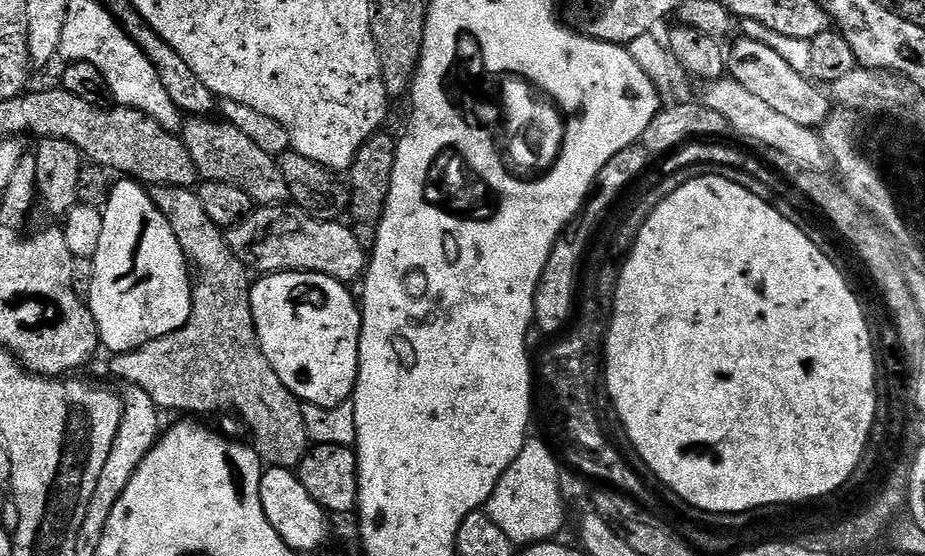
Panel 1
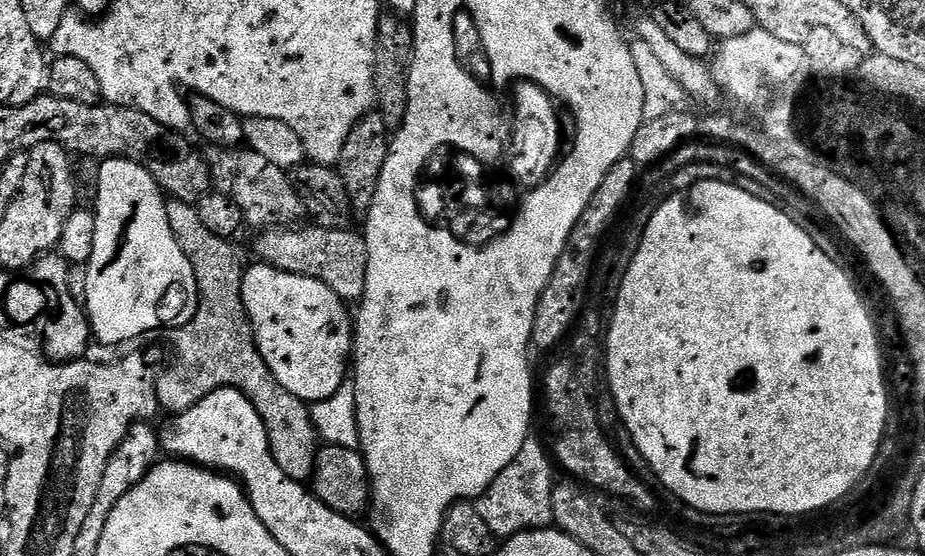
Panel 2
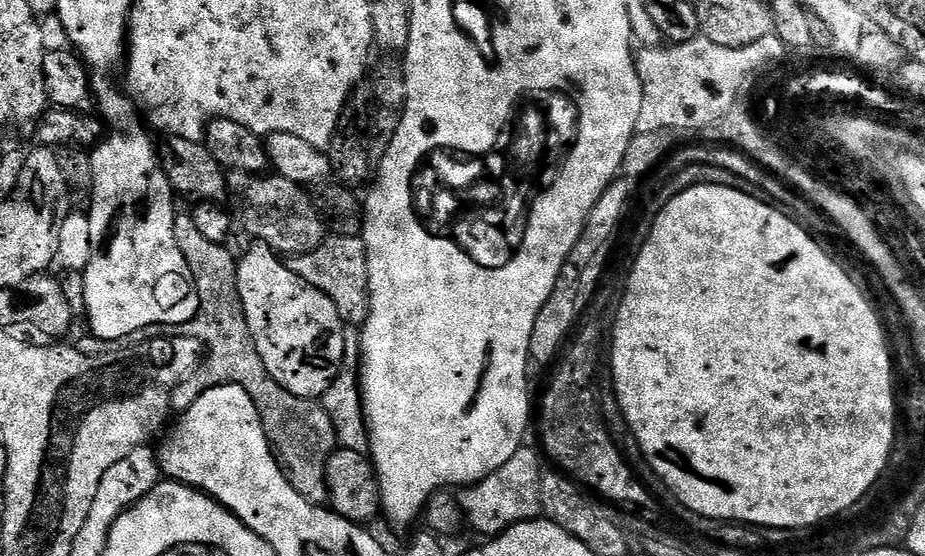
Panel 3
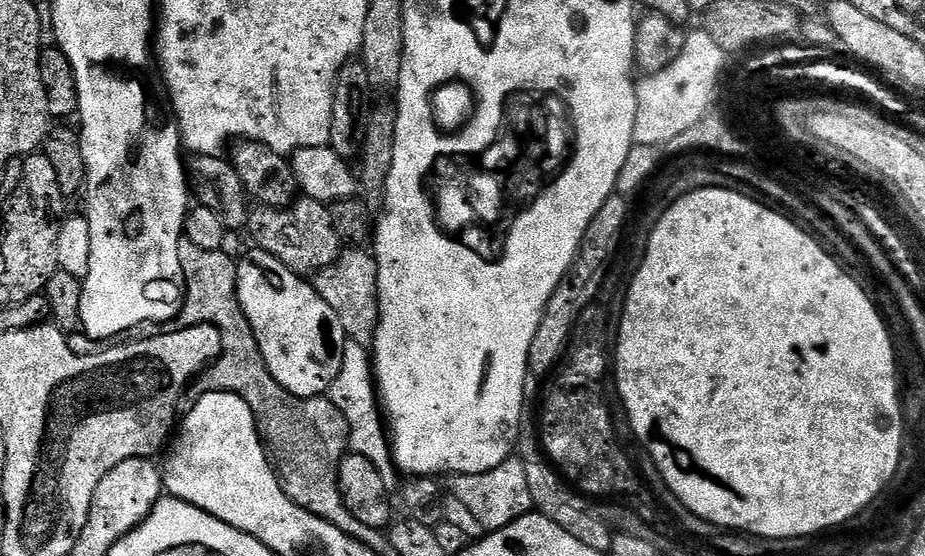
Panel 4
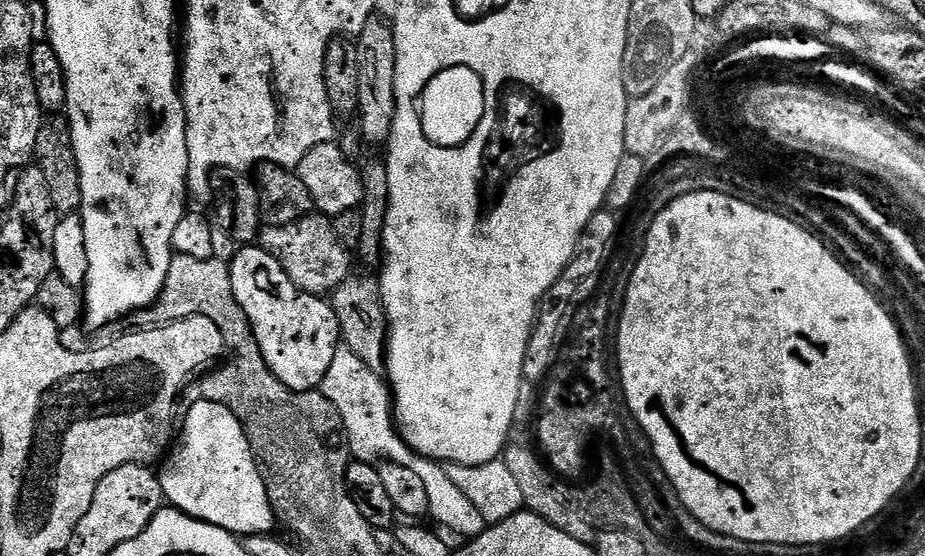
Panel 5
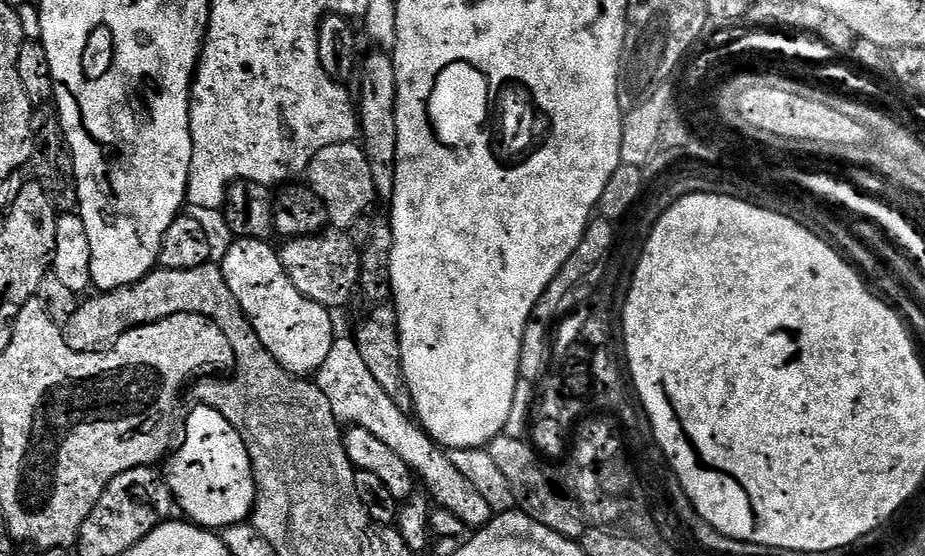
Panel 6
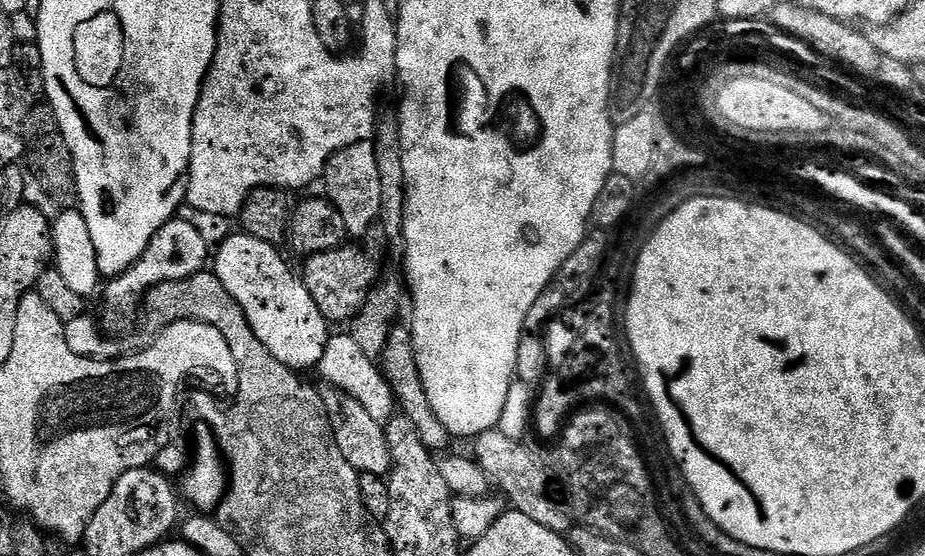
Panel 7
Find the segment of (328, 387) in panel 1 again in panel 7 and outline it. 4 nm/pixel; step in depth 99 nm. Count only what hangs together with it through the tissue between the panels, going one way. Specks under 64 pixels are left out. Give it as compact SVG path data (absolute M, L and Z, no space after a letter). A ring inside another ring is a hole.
M247 234L239 235L226 237L220 249L217 252L215 249L216 277L230 290L234 302L242 306L254 334L258 334L258 342L262 342L278 362L293 370L315 369L328 345L329 321L324 319L322 310L314 306L314 298L310 298L303 279L288 269L277 245Z

